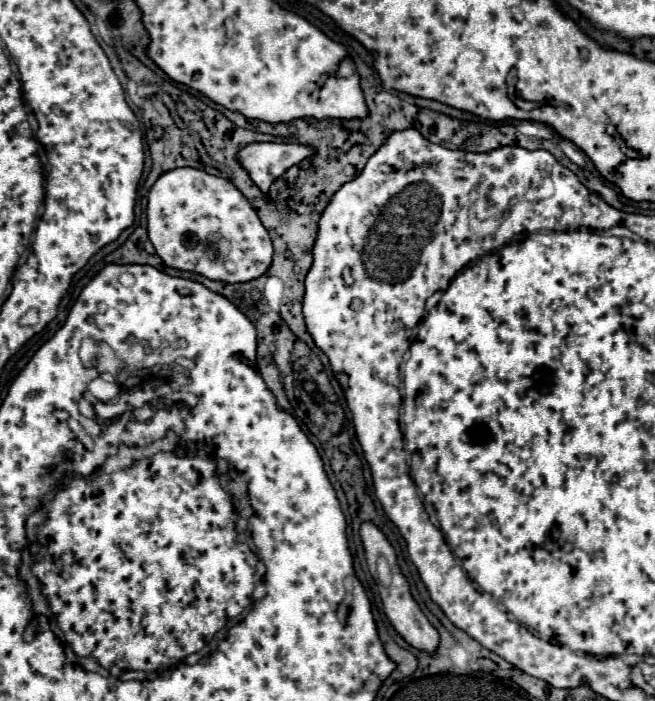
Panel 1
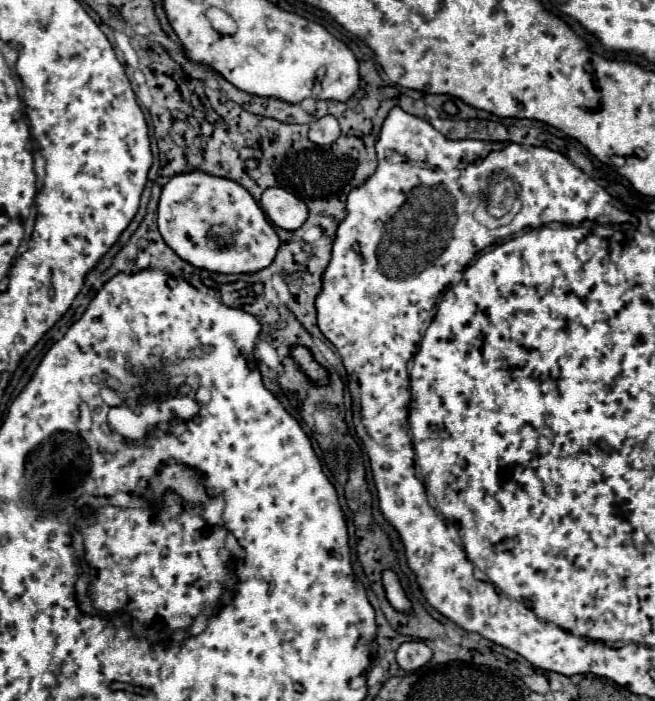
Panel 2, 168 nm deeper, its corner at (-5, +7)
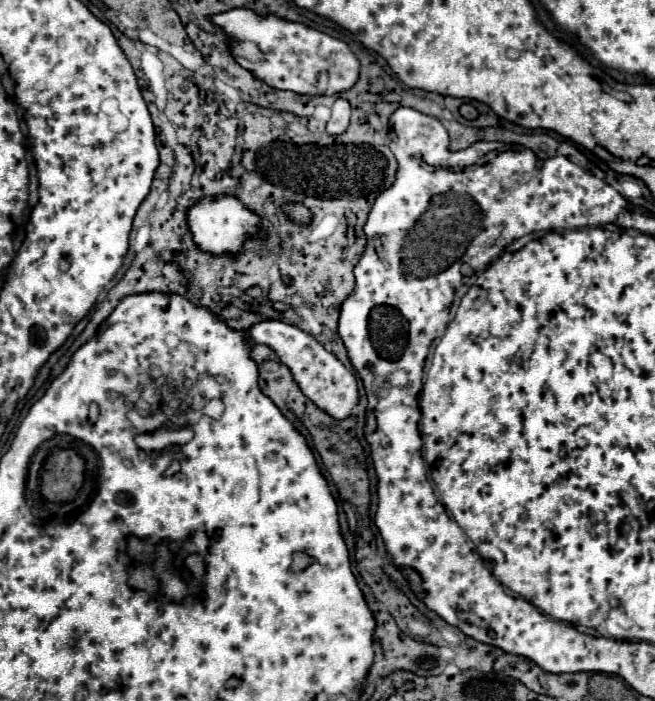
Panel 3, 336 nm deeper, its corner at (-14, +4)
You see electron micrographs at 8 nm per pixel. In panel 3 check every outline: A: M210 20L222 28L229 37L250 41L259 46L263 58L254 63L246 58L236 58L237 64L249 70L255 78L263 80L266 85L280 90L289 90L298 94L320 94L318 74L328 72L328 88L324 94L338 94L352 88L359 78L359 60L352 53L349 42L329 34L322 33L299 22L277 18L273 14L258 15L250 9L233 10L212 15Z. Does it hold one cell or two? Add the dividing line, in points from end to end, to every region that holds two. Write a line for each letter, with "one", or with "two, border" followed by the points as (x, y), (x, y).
A: one

